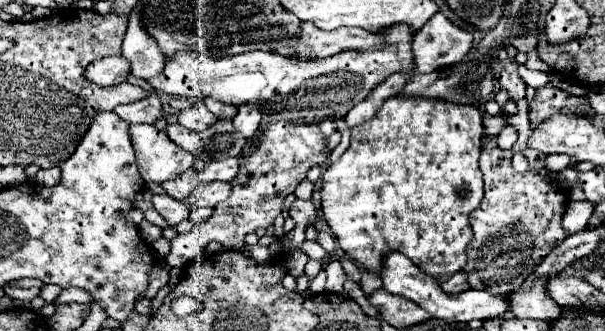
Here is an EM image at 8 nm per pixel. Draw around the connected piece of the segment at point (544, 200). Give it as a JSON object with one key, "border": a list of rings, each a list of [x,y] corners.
{"border":[[[484,114],[484,138],[482,138],[482,156],[480,156],[480,170],[484,174],[484,200],[478,210],[472,212],[470,224],[474,230],[474,238],[468,244],[468,282],[480,284],[480,288],[486,288],[488,284],[482,280],[482,276],[496,276],[496,290],[506,294],[516,290],[542,260],[570,234],[562,228],[562,216],[568,206],[568,190],[554,180],[546,180],[540,176],[540,168],[544,168],[546,154],[536,152],[536,162],[528,168],[528,172],[516,172],[512,168],[512,150],[500,150],[498,148],[498,134],[508,124],[504,114]]]}

